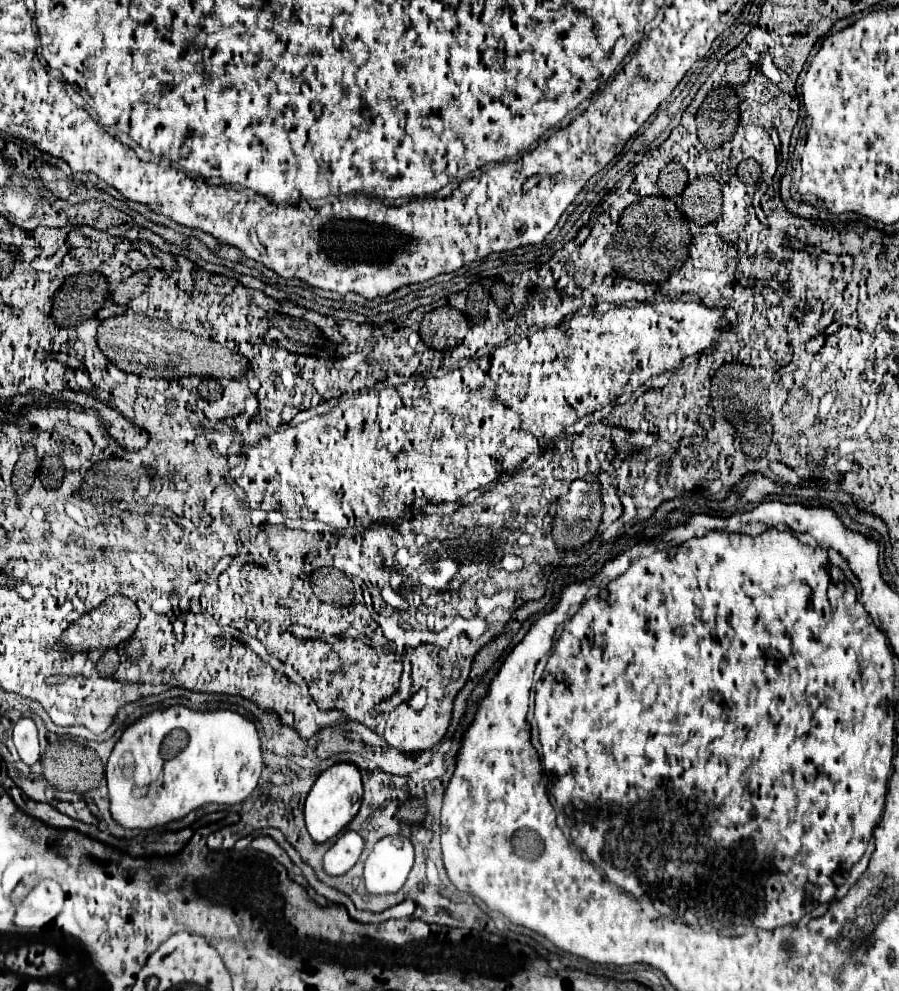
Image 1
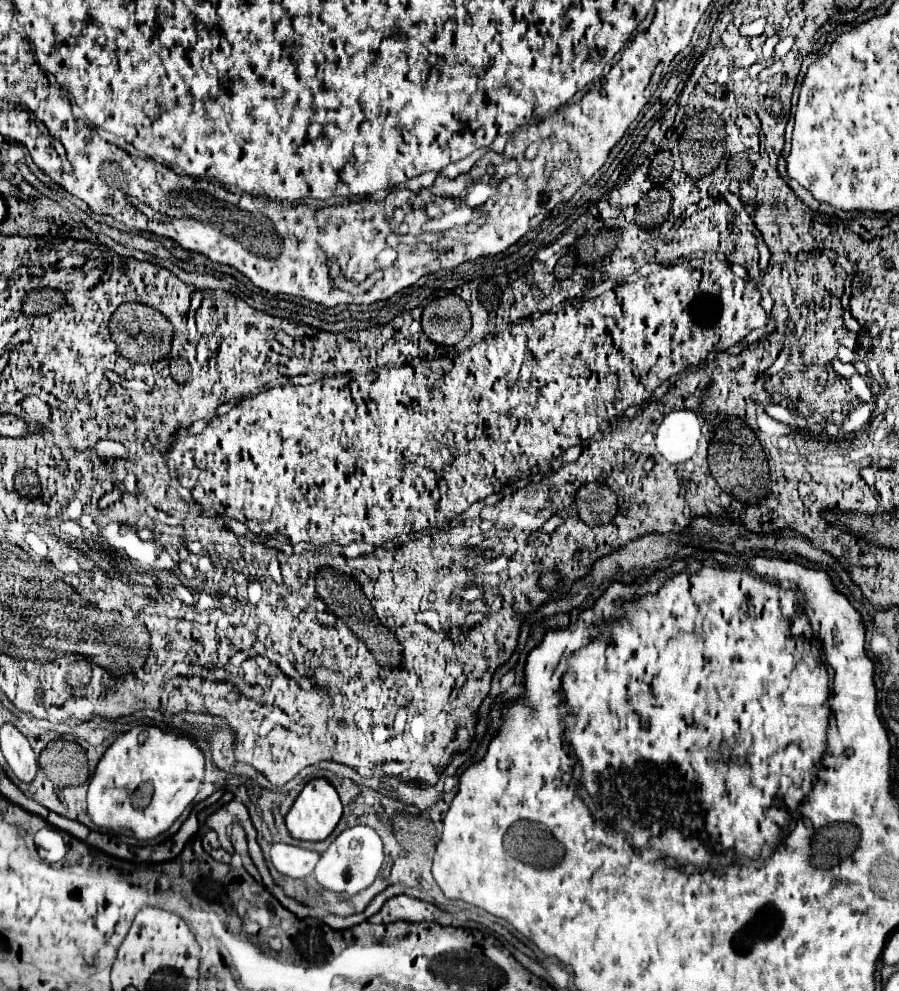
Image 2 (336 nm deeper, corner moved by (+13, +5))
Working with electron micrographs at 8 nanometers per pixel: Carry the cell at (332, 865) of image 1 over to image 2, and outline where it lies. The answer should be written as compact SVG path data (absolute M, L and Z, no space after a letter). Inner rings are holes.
M276 843L270 851L272 865L282 875L288 875L288 877L312 875L318 859L320 859L318 851L310 851L310 849L302 849L302 847L286 845L286 843Z

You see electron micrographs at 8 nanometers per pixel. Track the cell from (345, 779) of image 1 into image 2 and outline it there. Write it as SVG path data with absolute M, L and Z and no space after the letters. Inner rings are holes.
M312 779L286 815L286 827L294 839L326 839L342 815L342 803L328 779Z

